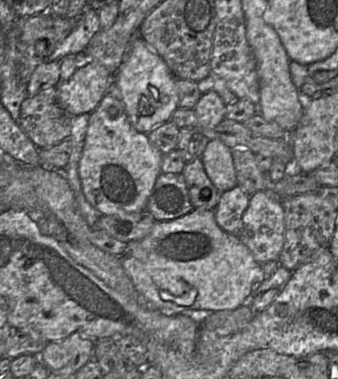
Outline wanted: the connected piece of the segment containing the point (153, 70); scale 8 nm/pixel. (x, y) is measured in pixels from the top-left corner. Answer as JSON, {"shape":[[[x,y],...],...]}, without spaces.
{"shape":[[[139,35],[129,42],[124,60],[113,75],[115,93],[122,101],[132,126],[138,131],[148,134],[155,127],[171,120],[174,111],[179,108],[179,97],[176,89],[176,78],[165,61]]]}

